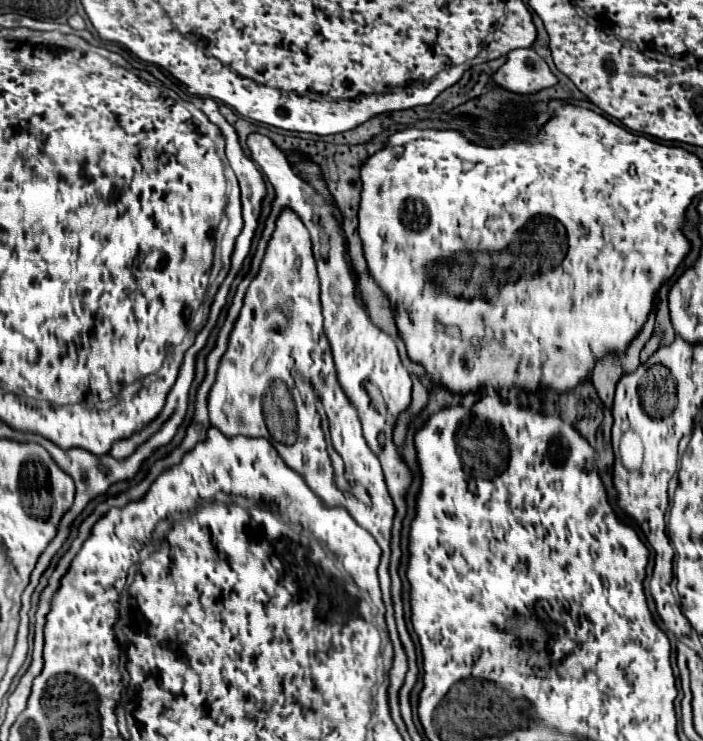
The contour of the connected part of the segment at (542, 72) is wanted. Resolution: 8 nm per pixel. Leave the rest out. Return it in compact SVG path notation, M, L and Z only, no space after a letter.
M528 48L510 52L506 64L492 74L492 82L514 94L538 94L540 90L558 84L558 78L550 72L544 58Z

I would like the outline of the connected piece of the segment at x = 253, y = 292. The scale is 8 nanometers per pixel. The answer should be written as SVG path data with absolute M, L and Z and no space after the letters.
M284 210L276 222L276 232L272 236L272 240L268 242L268 248L266 248L266 256L262 260L262 266L260 266L260 272L258 276L252 280L250 288L248 288L248 294L244 298L244 308L234 324L234 332L230 334L230 344L228 344L228 350L226 354L222 356L220 360L220 366L218 366L218 378L212 386L212 392L210 392L210 398L208 398L208 410L210 410L210 420L212 420L212 426L216 426L224 436L228 438L234 438L234 436L250 436L250 438L270 438L268 430L266 430L266 424L264 424L264 418L262 418L262 396L264 392L270 388L270 384L274 380L282 380L288 384L288 390L290 394L294 396L294 402L296 402L296 410L298 410L298 452L294 446L286 448L286 452L290 452L286 458L288 466L294 468L294 472L298 472L306 486L320 498L320 502L328 508L334 508L334 506L340 506L340 492L336 488L336 480L334 480L334 472L332 472L332 464L330 464L330 458L328 458L328 452L326 452L326 442L324 442L324 432L322 432L322 426L320 426L320 416L316 412L316 402L314 400L320 400L322 406L324 406L324 412L326 412L326 418L328 418L328 424L330 424L330 440L332 440L332 446L334 450L342 456L344 460L344 470L346 470L346 480L350 484L354 482L360 482L366 492L370 494L372 498L372 514L374 514L374 520L370 520L370 526L372 530L368 530L374 540L378 542L378 546L382 548L382 556L380 556L380 564L378 564L378 576L380 576L380 588L382 588L382 600L384 600L384 606L386 606L386 618L388 618L388 634L390 634L390 640L392 640L392 646L394 646L394 662L392 662L392 668L390 668L390 686L388 686L388 702L390 702L390 712L396 716L396 710L398 710L398 690L404 682L404 676L406 676L406 670L408 670L408 664L406 664L406 656L404 656L404 650L402 650L402 644L398 640L398 632L396 632L396 622L394 622L394 610L392 610L392 600L390 600L390 576L388 576L388 560L390 560L390 524L392 524L392 518L394 518L394 506L392 506L392 500L390 500L390 494L386 492L386 484L382 480L382 468L380 468L380 462L376 458L376 454L368 448L364 436L362 436L362 424L360 424L360 418L358 418L358 412L356 412L356 406L346 398L346 394L342 392L342 386L338 384L338 378L336 378L336 366L334 366L334 360L332 360L332 350L330 350L330 344L328 344L328 338L326 338L326 332L324 332L324 326L322 326L322 304L320 304L320 282L318 282L318 274L316 274L316 262L314 262L314 256L312 256L312 244L310 244L310 234L306 230L306 226L294 216L294 212L290 210Z

